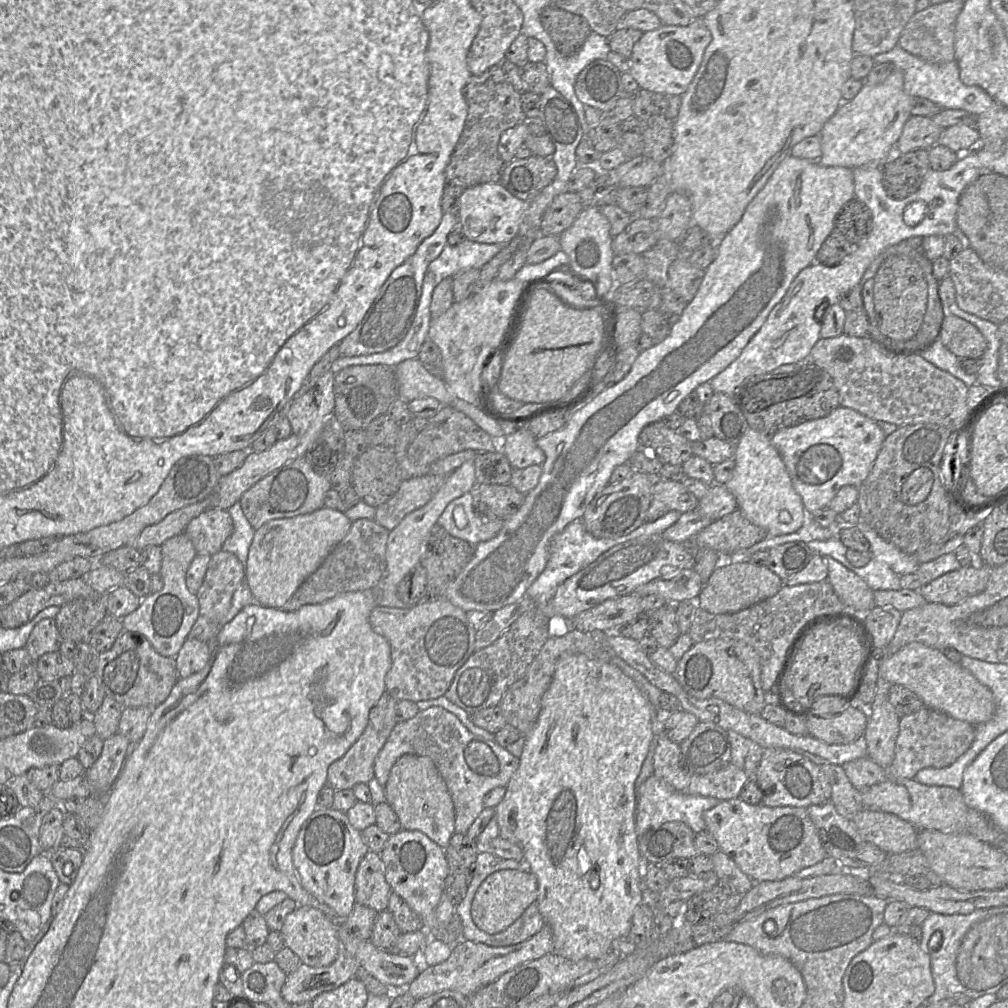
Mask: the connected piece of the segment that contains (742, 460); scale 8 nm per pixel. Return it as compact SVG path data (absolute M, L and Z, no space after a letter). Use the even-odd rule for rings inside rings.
M748 427L734 449L734 463L733 475L724 486L734 495L738 510L747 520L764 529L768 536L797 532L806 523L802 499L795 491L770 436Z

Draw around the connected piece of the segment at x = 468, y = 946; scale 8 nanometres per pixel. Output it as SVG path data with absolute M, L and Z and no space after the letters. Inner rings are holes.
M547 924L528 940L508 947L490 947L461 940L452 946L451 955L446 961L433 966L422 966L418 976L405 989L416 1000L444 990L456 991L470 997L507 972L550 953L553 953L553 934Z

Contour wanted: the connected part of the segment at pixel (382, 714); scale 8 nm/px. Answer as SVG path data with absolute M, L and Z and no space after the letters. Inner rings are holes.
M384 692L377 704L371 708L368 716L368 723L357 741L339 759L334 761L327 770L327 785L336 791L352 789L359 783L367 784L374 775L374 761L385 742L387 741L392 729L396 725L395 708L397 699L388 692Z

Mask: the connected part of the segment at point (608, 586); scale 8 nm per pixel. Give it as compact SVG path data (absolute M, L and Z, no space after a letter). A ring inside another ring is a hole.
M661 535L639 537L617 544L600 555L593 563L563 582L554 596L545 605L538 607L548 618L562 616L567 620L573 619L580 613L587 611L609 599L619 598L633 593L639 586L663 576L671 576L683 569L694 568L692 541L679 543L666 540Z

